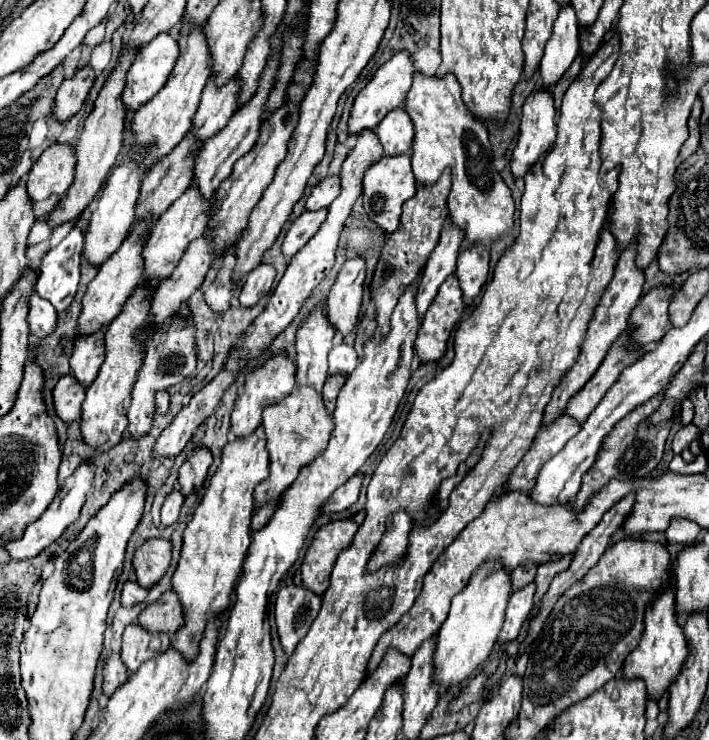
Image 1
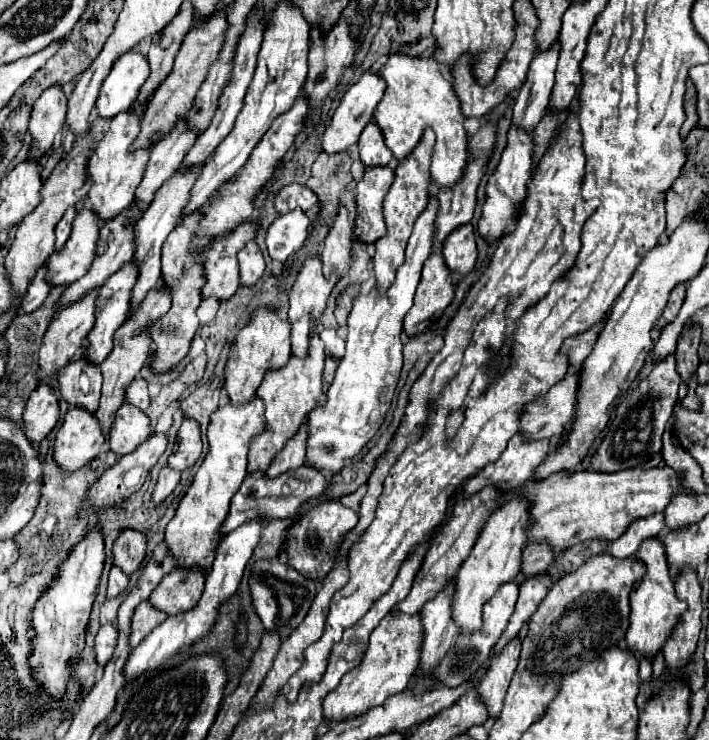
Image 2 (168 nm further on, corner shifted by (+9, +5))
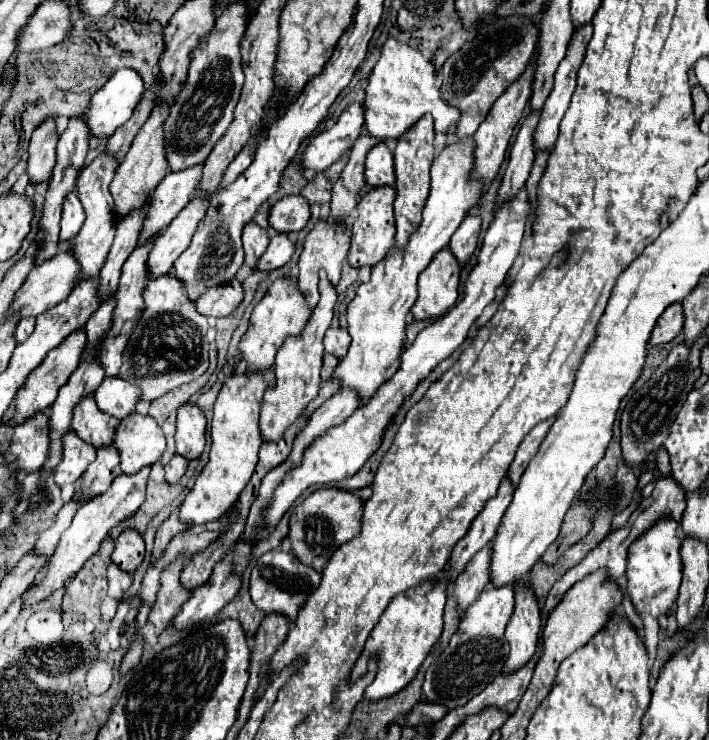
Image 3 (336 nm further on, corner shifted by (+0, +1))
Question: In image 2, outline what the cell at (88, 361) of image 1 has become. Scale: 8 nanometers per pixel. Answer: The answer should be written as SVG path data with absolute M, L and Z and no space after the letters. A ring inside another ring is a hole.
M86 352L72 358L66 366L58 370L58 382L60 394L68 404L90 408L90 412L98 408L102 372L98 364L88 360Z

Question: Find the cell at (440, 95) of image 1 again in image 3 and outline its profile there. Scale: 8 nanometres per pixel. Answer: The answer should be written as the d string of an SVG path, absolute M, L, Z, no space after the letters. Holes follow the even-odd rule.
M387 38L381 46L381 58L367 78L363 110L367 132L385 140L397 140L423 114L431 114L435 118L437 132L447 132L459 118L459 110L443 102L439 96L439 84L431 60L425 58L419 50L393 38Z

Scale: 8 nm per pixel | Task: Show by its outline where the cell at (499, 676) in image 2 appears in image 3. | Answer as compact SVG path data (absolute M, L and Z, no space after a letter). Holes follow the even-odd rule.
M513 584L513 592L515 592L515 610L511 614L505 632L511 652L503 672L513 672L515 668L521 668L523 664L527 664L527 660L531 660L541 630L541 610L533 590L529 586L521 588Z

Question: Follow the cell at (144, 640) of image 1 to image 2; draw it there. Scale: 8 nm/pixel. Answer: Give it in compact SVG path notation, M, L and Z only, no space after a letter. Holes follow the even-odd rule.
M148 602L138 604L138 608L134 610L132 620L130 620L130 628L132 628L132 634L130 634L130 638L128 638L130 648L136 648L136 646L138 646L158 624L162 624L164 620L166 620L166 614L154 610Z

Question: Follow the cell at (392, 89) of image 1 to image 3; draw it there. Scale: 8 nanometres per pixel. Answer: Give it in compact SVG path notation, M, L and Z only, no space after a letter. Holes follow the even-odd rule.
M353 104L337 118L337 122L329 130L319 132L309 140L301 158L301 168L313 172L327 170L345 150L351 148L351 144L355 144L361 134L361 126L363 106Z

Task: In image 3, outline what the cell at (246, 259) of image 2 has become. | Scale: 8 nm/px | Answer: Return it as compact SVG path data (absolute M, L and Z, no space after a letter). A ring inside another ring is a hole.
M253 220L245 224L243 228L243 248L245 248L245 264L253 268L259 260L259 256L267 250L269 244L269 232L255 224Z

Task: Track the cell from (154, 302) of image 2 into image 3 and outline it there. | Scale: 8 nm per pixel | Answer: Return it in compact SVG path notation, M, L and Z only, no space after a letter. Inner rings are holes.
M111 444L111 446L99 448L97 460L81 476L83 484L77 492L79 498L75 502L81 506L81 504L85 504L85 500L91 500L93 496L99 496L101 492L105 492L115 478L115 474L113 474L115 466L119 466L119 454L115 452L115 446Z

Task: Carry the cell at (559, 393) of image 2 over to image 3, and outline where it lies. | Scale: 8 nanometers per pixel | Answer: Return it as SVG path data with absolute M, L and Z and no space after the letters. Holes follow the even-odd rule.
M551 418L551 420L545 420L543 424L537 424L525 438L523 438L523 442L519 444L519 450L517 450L517 456L515 456L515 460L513 460L513 464L509 466L509 472L507 472L507 478L513 482L513 486L517 486L519 484L519 478L521 478L521 474L525 472L525 468L527 468L527 464L529 464L529 460L535 456L535 450L539 448L539 444L541 444L541 440L545 438L545 434L549 432L549 428L551 428L551 424L555 422L555 418Z

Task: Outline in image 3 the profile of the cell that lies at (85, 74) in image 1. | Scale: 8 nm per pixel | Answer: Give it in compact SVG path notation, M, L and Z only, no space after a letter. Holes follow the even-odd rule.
M45 120L39 128L35 128L29 140L29 158L27 158L27 174L31 184L47 184L55 166L55 148L57 148L57 132L55 120Z

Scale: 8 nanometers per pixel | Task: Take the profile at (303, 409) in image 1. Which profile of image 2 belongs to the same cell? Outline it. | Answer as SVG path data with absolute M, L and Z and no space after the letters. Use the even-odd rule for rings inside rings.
M316 332L310 340L310 356L306 360L298 360L296 356L290 356L290 362L286 368L280 368L278 372L268 372L258 386L258 398L266 406L266 428L258 440L250 446L250 460L248 460L248 474L266 474L270 468L274 456L284 450L286 442L298 432L298 428L306 422L308 414L324 404L324 394L322 394L322 372L324 372L324 348L322 342L318 340Z

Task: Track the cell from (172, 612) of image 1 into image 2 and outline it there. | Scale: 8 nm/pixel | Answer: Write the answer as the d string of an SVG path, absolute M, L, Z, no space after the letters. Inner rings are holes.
M174 568L150 594L148 602L166 616L178 616L194 608L202 596L204 576L196 570Z

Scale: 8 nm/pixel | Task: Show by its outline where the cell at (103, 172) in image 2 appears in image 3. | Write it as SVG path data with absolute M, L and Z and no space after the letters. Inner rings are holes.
M97 156L89 166L85 166L77 178L77 192L79 192L79 200L83 204L85 210L85 222L79 230L79 236L75 236L71 240L69 252L77 258L79 266L81 266L81 274L75 280L75 286L81 284L83 280L91 280L93 276L99 276L99 270L103 266L103 260L107 258L107 252L111 248L111 240L115 236L115 214L113 214L113 198L109 192L109 184L115 176L119 162L113 156Z

